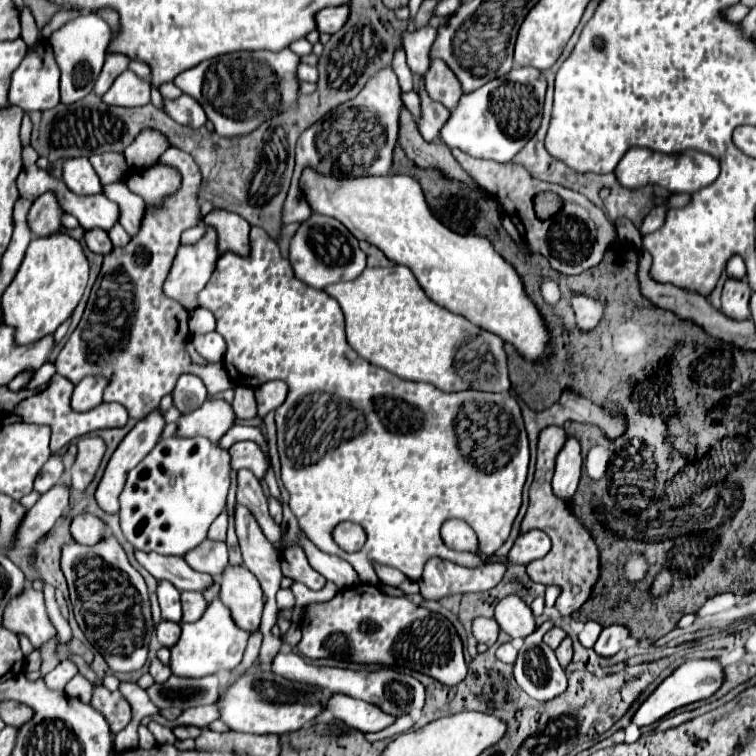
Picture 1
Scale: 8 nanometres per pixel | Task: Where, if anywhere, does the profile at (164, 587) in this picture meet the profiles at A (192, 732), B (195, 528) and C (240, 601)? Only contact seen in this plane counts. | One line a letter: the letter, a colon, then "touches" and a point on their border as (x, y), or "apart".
A: apart
B: apart
C: apart

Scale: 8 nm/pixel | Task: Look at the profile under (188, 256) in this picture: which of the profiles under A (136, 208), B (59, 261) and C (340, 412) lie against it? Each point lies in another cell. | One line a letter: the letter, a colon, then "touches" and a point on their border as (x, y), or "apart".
A: apart
B: apart
C: touches (207, 280)

